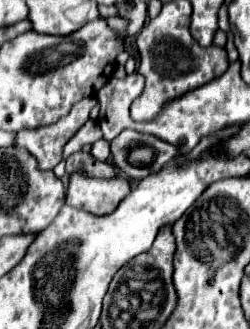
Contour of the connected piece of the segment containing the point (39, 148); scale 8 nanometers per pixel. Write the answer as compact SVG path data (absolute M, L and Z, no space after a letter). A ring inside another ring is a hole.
M96 97L82 99L82 103L76 103L70 109L70 115L66 115L66 119L60 119L58 123L46 127L20 131L16 145L26 147L32 155L36 155L38 167L54 169L62 161L62 147L88 121L88 113L96 103Z

